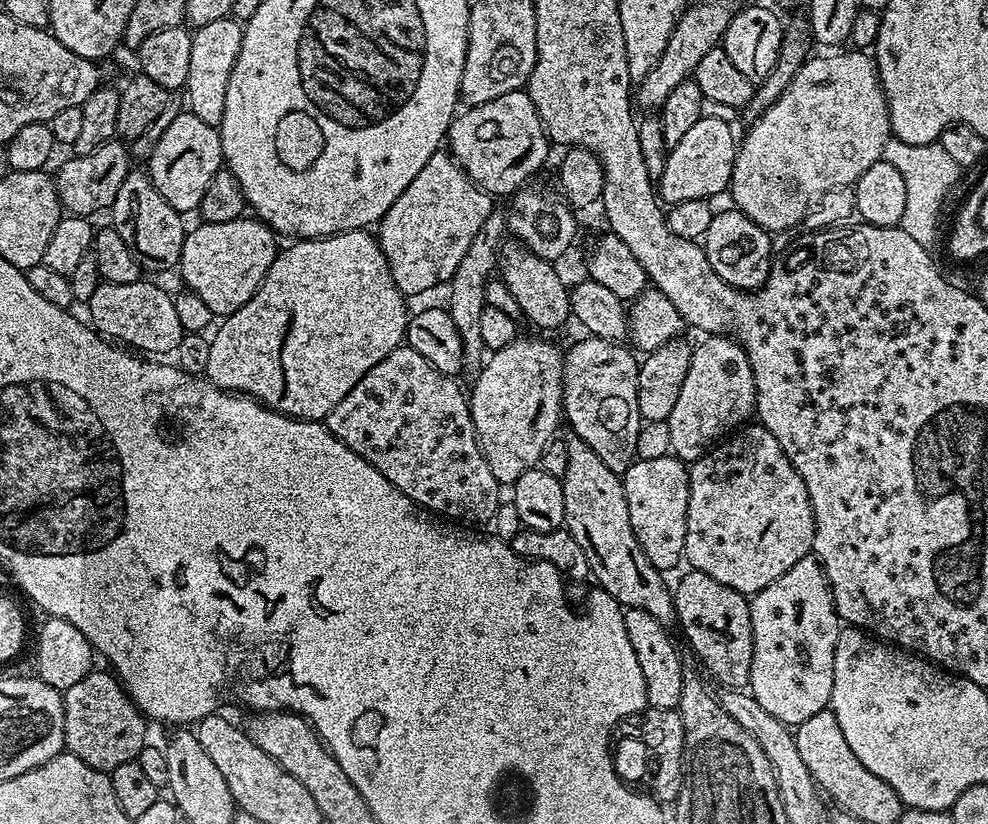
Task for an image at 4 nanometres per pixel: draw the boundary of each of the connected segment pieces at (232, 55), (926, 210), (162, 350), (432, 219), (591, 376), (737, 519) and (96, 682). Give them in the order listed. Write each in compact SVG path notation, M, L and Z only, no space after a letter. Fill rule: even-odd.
M235 18L206 22L206 26L192 32L190 74L183 91L188 92L187 111L202 118L202 122L213 126L219 126L222 122L222 110L226 110L226 82L230 82L230 72L234 70L234 62L238 62L243 33L244 24Z
M889 138L884 147L882 159L894 166L906 182L906 208L899 227L914 238L923 248L931 249L936 240L936 227L940 224L940 207L948 196L948 191L962 176L962 169L946 154L946 150L935 144L911 144L895 138Z
M141 278L125 284L101 282L98 290L94 290L94 298L87 302L87 319L91 327L109 341L119 342L129 349L139 350L156 358L164 358L167 357L164 356L167 352L168 355L175 353L185 330L182 323L178 322L173 297L169 294L167 296L158 285L147 284L146 280Z
M447 151L435 152L418 170L414 182L398 194L394 206L386 210L386 214L378 222L378 239L380 249L388 263L390 274L394 278L396 288L405 297L412 298L419 292L428 292L431 288L447 285L452 279L454 270L458 270L458 262L462 262L466 250L470 250L470 242L474 242L474 234L478 234L478 226L486 222L486 218L494 211L493 197L483 192L466 173L464 169L452 159Z
M585 335L564 352L563 419L572 427L571 435L586 442L610 470L623 473L637 459L642 419L638 408L640 364L615 340Z
M749 423L708 448L704 456L690 464L688 481L690 498L686 510L684 560L689 569L710 574L714 582L722 582L722 586L730 586L730 590L755 594L782 578L790 566L812 552L814 514L806 494L806 482L802 482L790 458L782 454L778 438L760 423Z
M103 671L87 672L82 682L74 682L74 686L63 689L64 747L82 758L86 766L111 774L118 766L122 766L122 762L137 759L146 745L144 735L149 725L144 713L124 691L123 684L111 671Z

